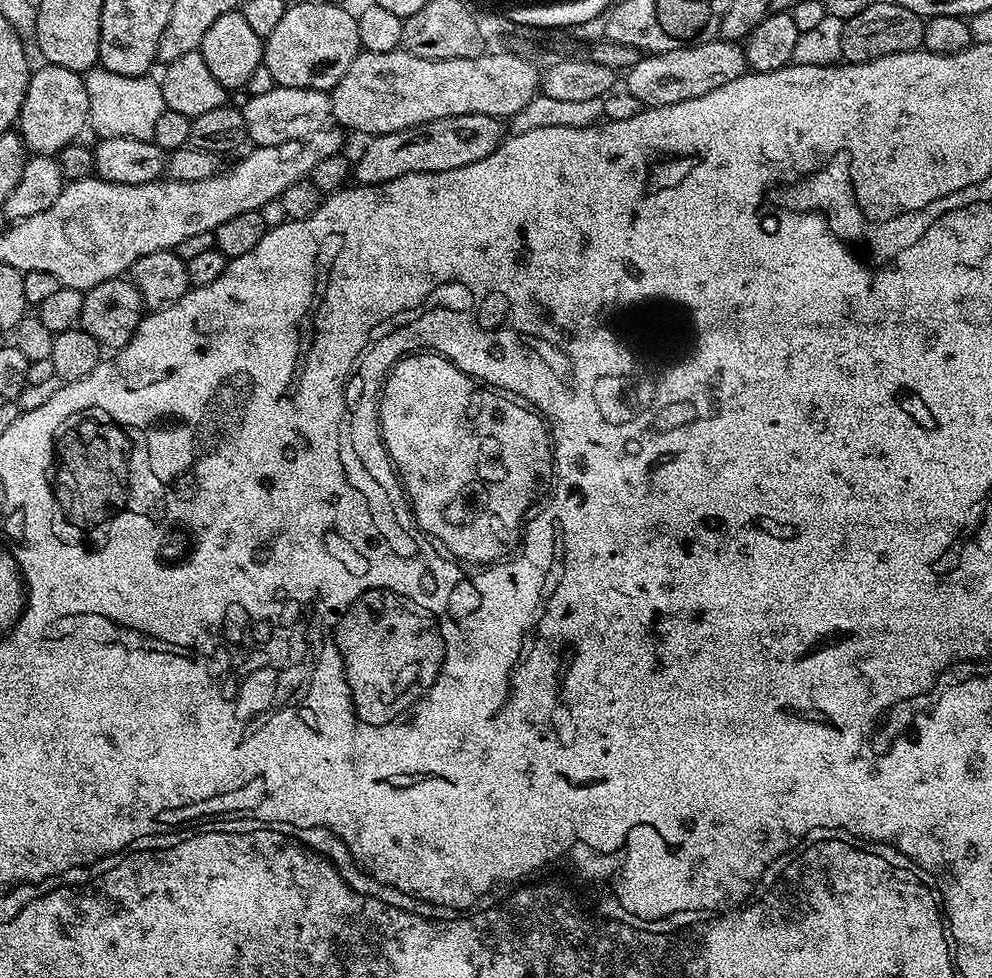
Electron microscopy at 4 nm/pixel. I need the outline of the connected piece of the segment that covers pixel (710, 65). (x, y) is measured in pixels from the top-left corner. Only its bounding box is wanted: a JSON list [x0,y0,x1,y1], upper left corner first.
[622,40,745,108]

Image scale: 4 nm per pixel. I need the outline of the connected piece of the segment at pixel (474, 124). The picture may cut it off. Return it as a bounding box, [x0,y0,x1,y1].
[354,114,506,184]

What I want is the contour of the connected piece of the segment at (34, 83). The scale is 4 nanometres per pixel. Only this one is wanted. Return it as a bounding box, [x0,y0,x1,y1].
[18,63,89,157]

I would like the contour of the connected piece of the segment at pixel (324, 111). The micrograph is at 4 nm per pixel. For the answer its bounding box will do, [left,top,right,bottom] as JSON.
[242,86,332,146]

